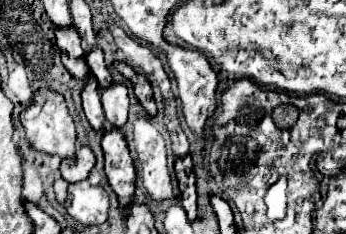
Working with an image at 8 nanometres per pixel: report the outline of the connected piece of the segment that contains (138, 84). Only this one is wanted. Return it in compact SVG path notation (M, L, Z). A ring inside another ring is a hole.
M134 75L130 81L134 83L134 93L136 93L138 101L142 103L142 107L150 115L154 115L156 111L154 111L154 103L152 103L154 99L152 99L152 85L150 85L150 81L146 77L142 77L142 75Z

